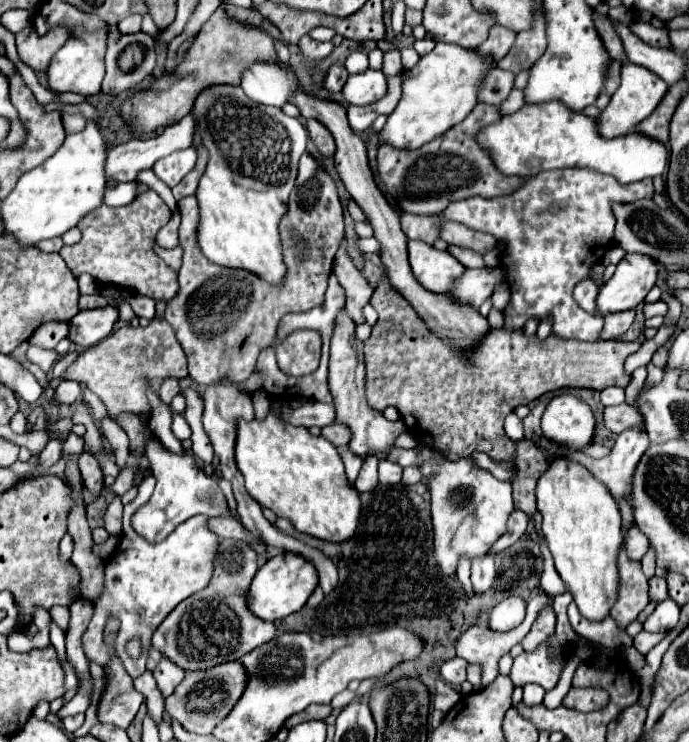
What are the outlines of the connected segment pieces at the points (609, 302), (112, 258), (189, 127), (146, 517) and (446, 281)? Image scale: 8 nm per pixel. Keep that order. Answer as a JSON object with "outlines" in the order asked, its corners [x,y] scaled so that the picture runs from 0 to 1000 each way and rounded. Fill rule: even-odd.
{"outlines":[[[[909,341],[894,357],[891,373],[871,387],[868,419],[874,425],[920,416],[935,406],[955,376],[955,360],[943,344]]],[[[221,255],[183,279],[139,279],[113,301],[119,322],[110,330],[90,333],[87,344],[107,371],[128,368],[145,381],[186,387],[226,406],[244,406],[258,392],[258,371],[224,341],[221,322],[226,319],[226,311],[247,298],[247,290],[250,284],[244,276]]],[[[270,155],[264,163],[258,163],[255,168],[250,171],[241,171],[238,179],[226,182],[226,185],[215,185],[215,187],[186,187],[180,193],[171,193],[165,198],[160,198],[157,204],[157,212],[154,212],[154,244],[168,244],[168,247],[189,247],[189,244],[197,244],[200,233],[209,230],[209,228],[221,228],[221,222],[258,204],[258,201],[273,201],[279,195],[279,185],[282,185],[282,158],[279,155]]],[[[226,592],[215,594],[209,613],[221,624],[218,632],[226,643],[226,659],[224,659],[218,675],[209,678],[192,694],[192,710],[203,724],[215,726],[215,732],[232,732],[261,705],[267,705],[270,699],[276,699],[282,694],[299,694],[299,697],[311,699],[311,697],[322,697],[322,694],[334,691],[334,686],[328,681],[328,670],[316,656],[316,648],[296,640],[296,635],[287,627],[282,613],[276,613],[276,611],[267,611],[267,613],[247,611]]],[[[592,325],[592,352],[604,379],[627,395],[653,392],[656,381],[673,368],[673,357],[650,338],[636,338],[612,325]]]]}

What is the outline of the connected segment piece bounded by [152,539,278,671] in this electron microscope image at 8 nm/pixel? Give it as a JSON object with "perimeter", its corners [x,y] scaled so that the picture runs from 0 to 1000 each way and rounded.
{"perimeter":[[[322,726],[313,745],[311,775],[305,786],[267,807],[226,848],[221,858],[224,875],[241,888],[273,902],[305,902],[331,891],[343,891],[366,875],[389,867],[403,853],[398,840],[369,832],[357,818],[357,799],[369,772],[374,770],[374,745],[354,729]]]}

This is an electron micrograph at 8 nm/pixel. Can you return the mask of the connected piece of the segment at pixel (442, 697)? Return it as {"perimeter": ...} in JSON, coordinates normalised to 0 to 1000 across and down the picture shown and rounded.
{"perimeter":[[[636,915],[636,931],[633,931],[633,939],[627,945],[630,956],[647,961],[665,942],[668,942],[668,934],[659,931],[653,923],[647,923],[642,915]]]}

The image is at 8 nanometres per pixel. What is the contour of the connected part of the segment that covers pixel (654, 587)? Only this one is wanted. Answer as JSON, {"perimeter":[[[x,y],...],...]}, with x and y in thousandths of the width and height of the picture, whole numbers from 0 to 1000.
{"perimeter":[[[946,778],[946,780],[943,780],[943,807],[949,807],[949,810],[964,810],[967,805],[970,805],[967,780]]]}

